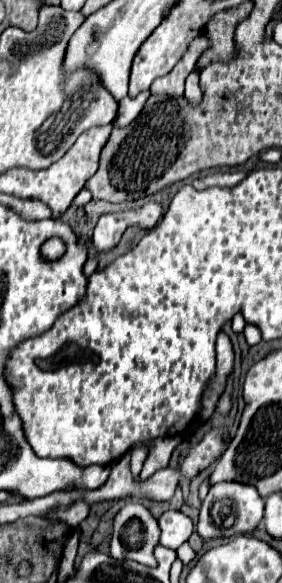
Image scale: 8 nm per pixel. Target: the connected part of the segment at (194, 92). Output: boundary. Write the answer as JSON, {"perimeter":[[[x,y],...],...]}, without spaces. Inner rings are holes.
{"perimeter":[[[192,70],[192,74],[190,74],[188,80],[186,80],[186,100],[188,100],[192,106],[200,104],[200,100],[202,100],[202,90],[200,90],[200,86],[198,86],[198,72],[196,72],[196,70]]]}

